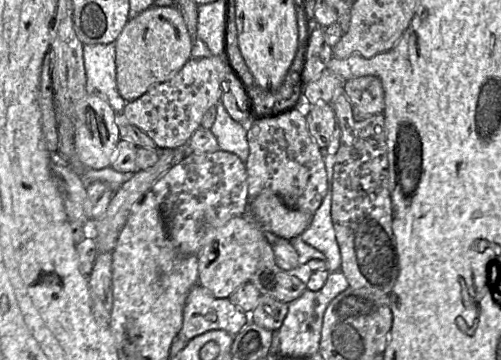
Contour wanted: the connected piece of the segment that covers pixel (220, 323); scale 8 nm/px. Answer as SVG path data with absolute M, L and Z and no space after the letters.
M200 284L189 292L183 310L183 324L177 337L189 341L212 330L224 330L235 336L250 322L250 316L234 306L228 298L216 298Z

